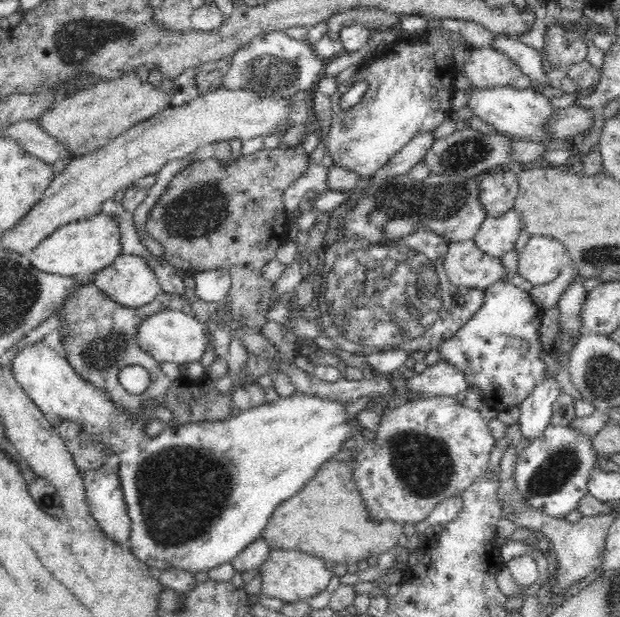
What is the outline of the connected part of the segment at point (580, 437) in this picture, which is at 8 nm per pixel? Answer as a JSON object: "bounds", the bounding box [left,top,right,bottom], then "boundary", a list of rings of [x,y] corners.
{"bounds":[513,423,601,518],"boundary":[[[550,423],[543,435],[520,453],[513,476],[519,494],[525,496],[527,504],[533,504],[540,512],[563,518],[578,509],[601,460],[594,448],[594,436],[579,432],[573,424]]]}

